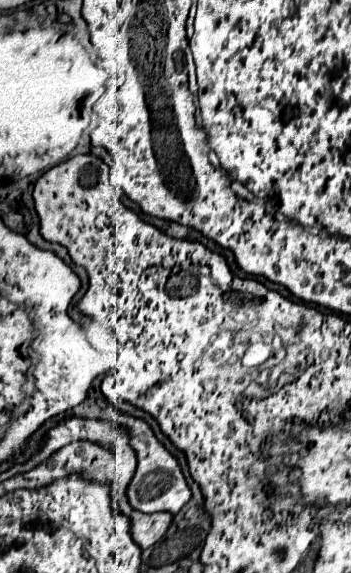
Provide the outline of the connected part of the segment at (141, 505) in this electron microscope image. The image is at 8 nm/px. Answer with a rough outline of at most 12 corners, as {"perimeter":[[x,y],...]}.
{"perimeter":[[152,429],[130,431],[136,473],[126,495],[142,513],[178,513],[192,497],[178,461]]}

